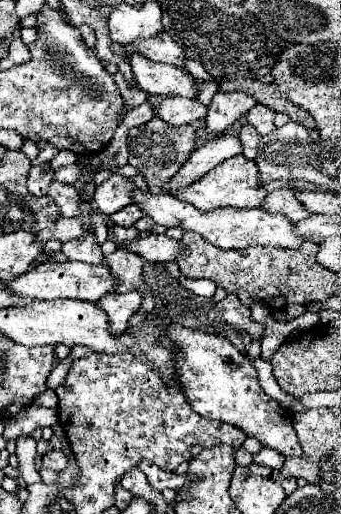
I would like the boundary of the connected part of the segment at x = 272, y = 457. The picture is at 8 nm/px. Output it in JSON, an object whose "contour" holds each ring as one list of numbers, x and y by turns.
{"contour":[[263,446,257,454,253,454,253,462,255,464,261,464,261,466,269,466,269,468,279,470,281,464,283,464,283,458,281,458,281,454,277,450,267,450]]}

